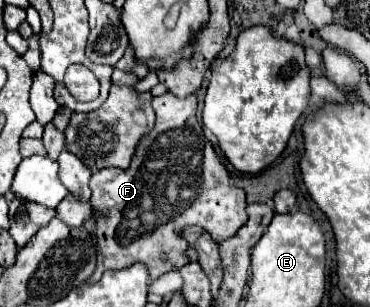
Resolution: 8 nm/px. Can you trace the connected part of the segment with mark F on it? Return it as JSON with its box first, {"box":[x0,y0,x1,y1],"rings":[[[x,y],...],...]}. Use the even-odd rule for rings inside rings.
{"box":[89,91,247,283],"rings":[[[167,91],[153,97],[153,109],[157,115],[155,127],[139,141],[129,169],[105,167],[91,175],[89,203],[95,221],[97,267],[89,283],[99,281],[107,269],[125,269],[133,263],[147,265],[151,281],[155,281],[159,275],[189,263],[185,255],[187,241],[179,237],[183,227],[201,225],[215,243],[221,243],[247,223],[243,189],[231,187],[227,169],[197,121],[197,97],[179,99]],[[105,213],[107,219],[103,219]],[[161,255],[167,259],[163,265],[157,265]]]}

